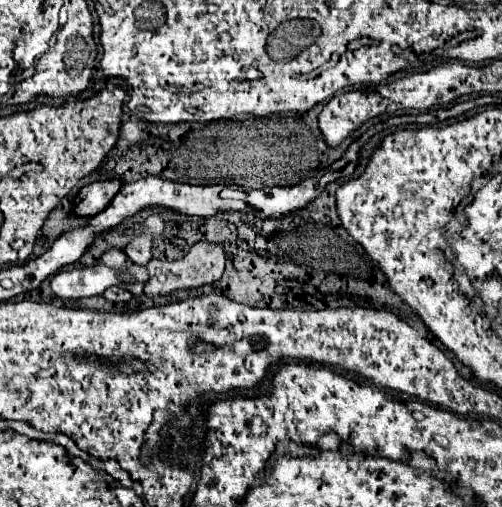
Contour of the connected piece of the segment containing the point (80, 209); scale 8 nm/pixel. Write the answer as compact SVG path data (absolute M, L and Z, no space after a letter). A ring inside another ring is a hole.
M116 177L106 179L106 181L96 181L96 183L90 183L88 187L82 187L74 201L76 215L96 215L104 211L120 187L122 187L122 181Z

